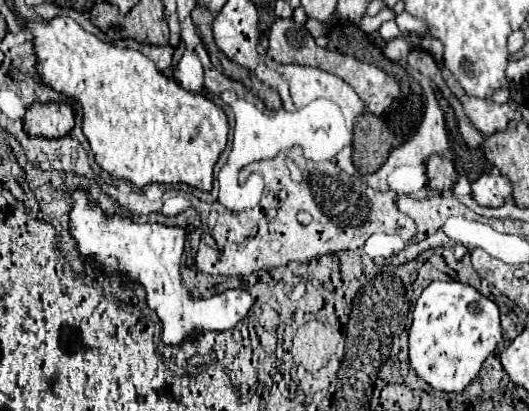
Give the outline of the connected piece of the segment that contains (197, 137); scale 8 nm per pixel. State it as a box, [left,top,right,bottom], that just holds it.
[22,16,228,192]

